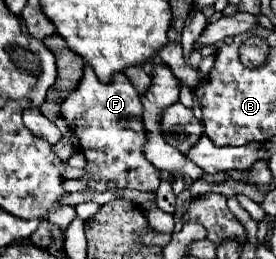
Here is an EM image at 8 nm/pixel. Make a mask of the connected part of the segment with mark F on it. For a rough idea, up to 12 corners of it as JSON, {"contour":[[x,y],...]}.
{"contour":[[91,66],[61,118],[87,160],[65,192],[155,192],[143,106]]}

